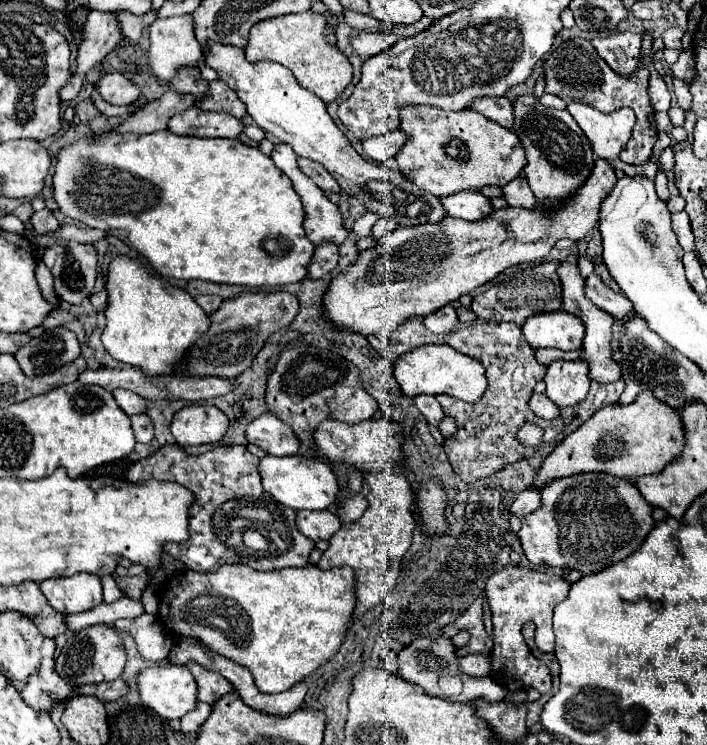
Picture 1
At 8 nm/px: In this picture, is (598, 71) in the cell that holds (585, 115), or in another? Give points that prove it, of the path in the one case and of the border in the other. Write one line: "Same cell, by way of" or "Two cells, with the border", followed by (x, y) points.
Two cells, with the border (567, 103), (583, 102), (603, 113), (612, 113), (623, 107), (631, 108), (635, 112), (635, 126), (633, 127), (627, 148)

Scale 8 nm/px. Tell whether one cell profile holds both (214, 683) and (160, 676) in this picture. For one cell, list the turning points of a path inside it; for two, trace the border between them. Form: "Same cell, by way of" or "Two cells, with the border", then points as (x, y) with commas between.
Two cells, with the border (184, 665), (186, 668), (188, 668), (188, 670), (194, 675), (194, 678), (196, 679), (198, 685), (199, 702)

